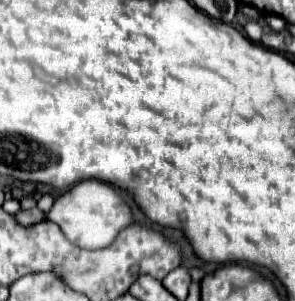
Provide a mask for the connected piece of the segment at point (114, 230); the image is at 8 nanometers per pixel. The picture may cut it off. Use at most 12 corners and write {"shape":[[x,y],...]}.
{"shape":[[78,182],[48,212],[70,242],[108,248],[134,222],[120,190]]}

